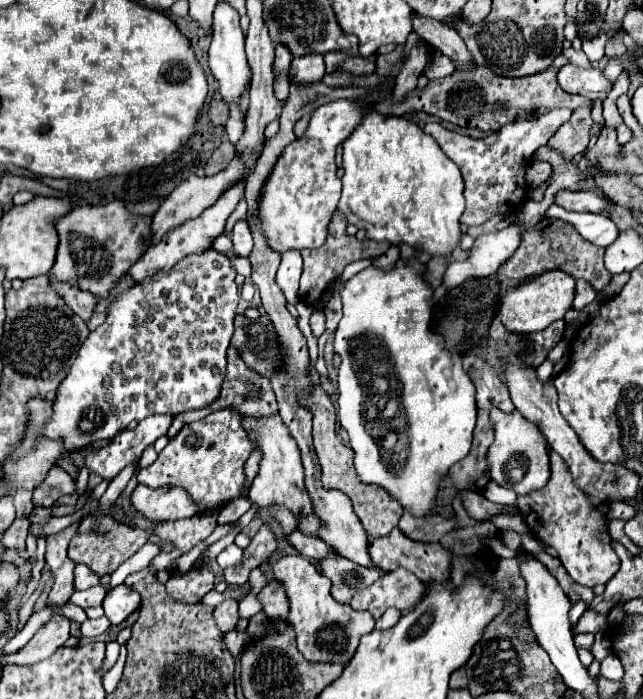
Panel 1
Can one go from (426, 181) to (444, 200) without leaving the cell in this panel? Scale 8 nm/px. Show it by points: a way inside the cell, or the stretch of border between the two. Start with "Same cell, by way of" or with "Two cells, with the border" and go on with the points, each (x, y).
Same cell, by way of (443, 201)

